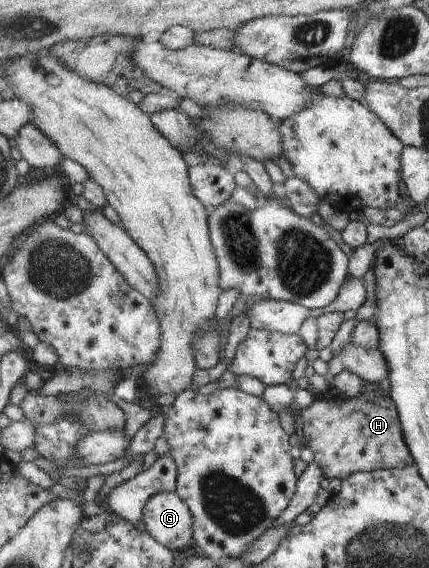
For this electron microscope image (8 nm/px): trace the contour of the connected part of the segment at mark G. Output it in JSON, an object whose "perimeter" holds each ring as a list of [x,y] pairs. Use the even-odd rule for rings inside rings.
{"perimeter":[[[178,492],[154,495],[143,509],[146,531],[172,551],[188,547],[194,541],[193,517]]]}

